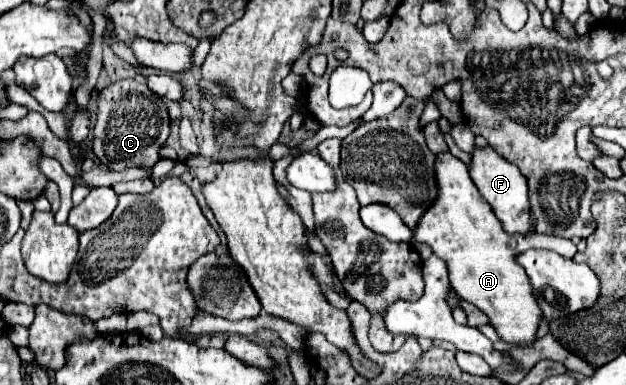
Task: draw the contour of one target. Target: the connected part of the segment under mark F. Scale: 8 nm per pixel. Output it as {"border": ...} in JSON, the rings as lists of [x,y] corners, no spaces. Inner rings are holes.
{"border":[[[490,146],[476,148],[472,154],[470,178],[474,180],[480,196],[484,198],[484,202],[490,204],[492,212],[502,222],[502,226],[508,234],[528,234],[532,230],[528,184],[526,184],[526,178],[520,174],[520,170],[514,164],[506,162],[500,154],[494,154],[494,150]]]}

